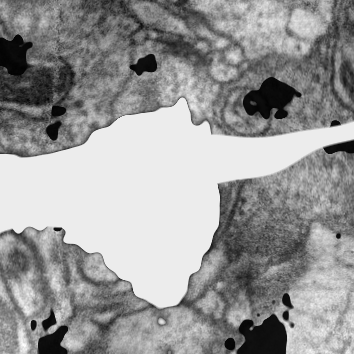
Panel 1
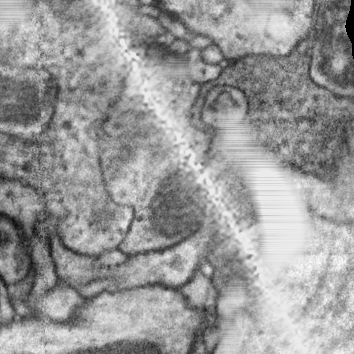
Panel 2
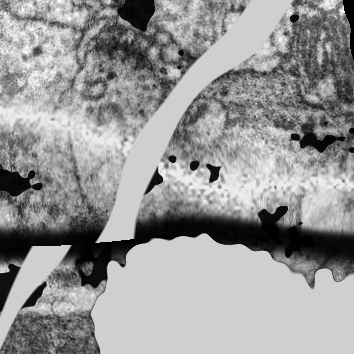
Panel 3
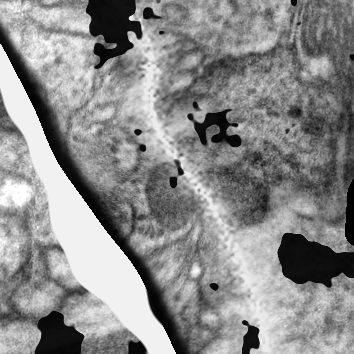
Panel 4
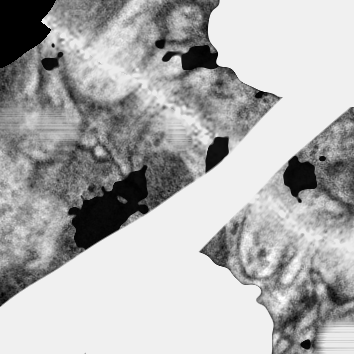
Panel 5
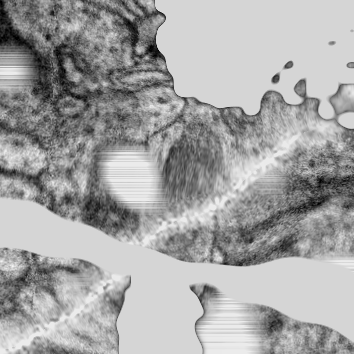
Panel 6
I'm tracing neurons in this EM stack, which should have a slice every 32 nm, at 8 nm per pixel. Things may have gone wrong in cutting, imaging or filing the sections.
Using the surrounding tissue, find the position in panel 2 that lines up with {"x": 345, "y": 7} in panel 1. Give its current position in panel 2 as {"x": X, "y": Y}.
{"x": 324, "y": 11}

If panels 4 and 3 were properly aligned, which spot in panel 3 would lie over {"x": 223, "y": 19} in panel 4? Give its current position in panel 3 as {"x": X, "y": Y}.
{"x": 196, "y": 14}

